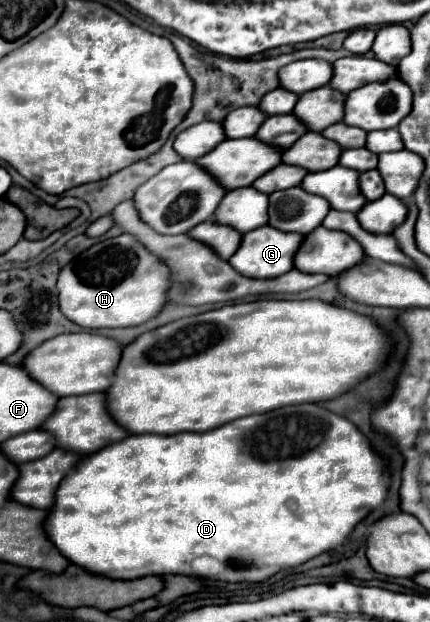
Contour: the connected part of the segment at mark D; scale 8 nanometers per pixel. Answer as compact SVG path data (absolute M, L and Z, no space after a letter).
M303 403L293 407L281 407L263 415L241 417L205 433L129 435L121 439L121 443L111 443L101 451L89 453L81 459L81 463L77 463L77 471L73 471L73 475L67 475L67 479L61 481L61 487L57 487L57 503L49 509L49 523L45 523L45 531L49 531L49 539L53 539L53 545L71 563L91 571L93 575L109 579L139 579L147 575L167 573L193 575L191 561L195 557L209 555L223 565L223 571L217 575L217 579L221 581L263 581L281 569L297 567L341 545L355 529L355 525L387 499L387 489L389 481L385 461L371 449L365 435L361 435L361 431L349 419L335 415L319 405Z

